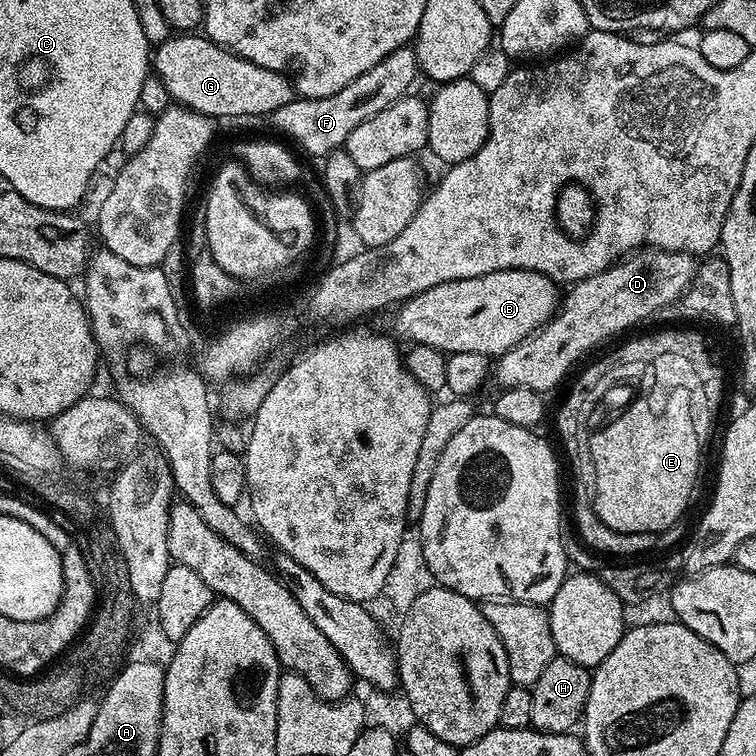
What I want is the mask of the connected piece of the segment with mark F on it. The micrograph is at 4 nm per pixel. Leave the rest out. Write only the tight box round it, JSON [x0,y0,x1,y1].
[270,46,418,158]

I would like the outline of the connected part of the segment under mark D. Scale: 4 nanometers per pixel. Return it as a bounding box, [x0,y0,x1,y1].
[494,248,698,394]

